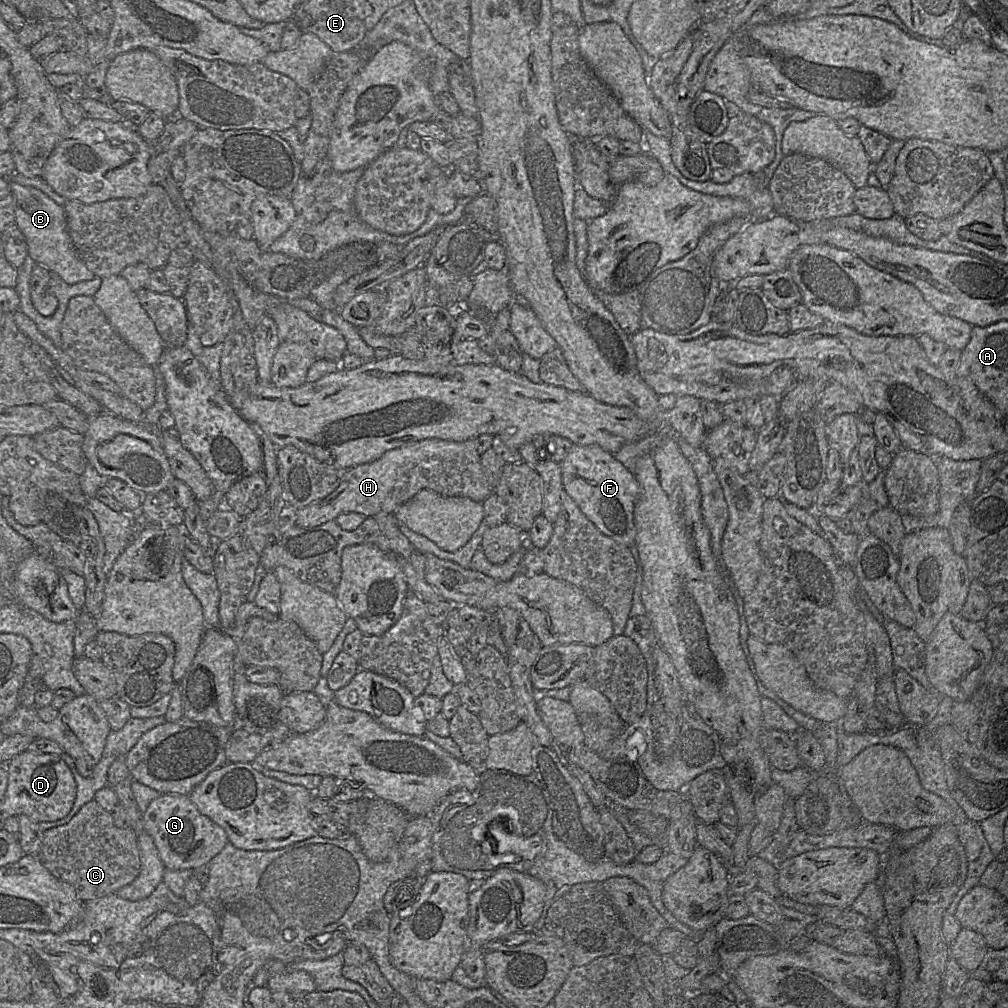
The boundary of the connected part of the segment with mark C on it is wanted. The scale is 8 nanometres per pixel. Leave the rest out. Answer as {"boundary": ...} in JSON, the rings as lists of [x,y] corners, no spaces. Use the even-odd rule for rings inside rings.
{"boundary":[[[94,800],[83,805],[67,824],[43,831],[39,859],[53,876],[72,885],[83,902],[116,893],[141,870],[134,830],[116,827],[112,813]]]}

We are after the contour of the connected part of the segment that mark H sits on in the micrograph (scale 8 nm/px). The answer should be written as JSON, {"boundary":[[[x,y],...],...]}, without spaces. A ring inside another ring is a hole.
{"boundary":[[[432,438],[390,450],[378,460],[350,468],[336,490],[308,506],[292,510],[292,517],[298,526],[309,528],[335,520],[343,513],[360,513],[366,518],[394,515],[401,505],[411,500],[423,489],[433,490],[446,497],[466,497],[482,504],[493,493],[493,489],[484,475],[476,439],[456,442]]]}

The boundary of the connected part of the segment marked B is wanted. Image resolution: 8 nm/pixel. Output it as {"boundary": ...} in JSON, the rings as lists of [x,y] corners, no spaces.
{"boundary":[[[10,181],[9,186],[16,198],[14,223],[25,236],[28,255],[37,264],[57,273],[67,284],[94,279],[95,274],[86,267],[73,245],[67,229],[64,207],[37,188]]]}

